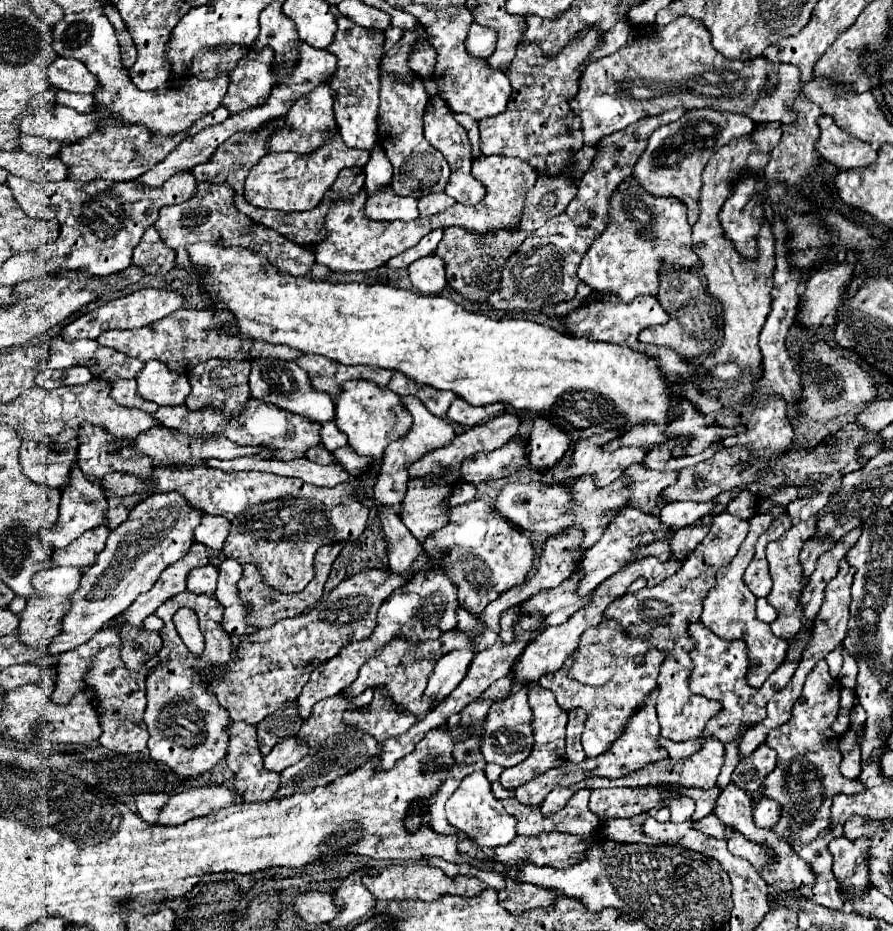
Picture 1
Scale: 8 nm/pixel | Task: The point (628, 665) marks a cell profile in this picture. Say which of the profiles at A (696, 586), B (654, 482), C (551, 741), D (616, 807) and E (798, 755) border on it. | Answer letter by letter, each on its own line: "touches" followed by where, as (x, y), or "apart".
A: touches (647, 640)
B: apart
C: touches (553, 696)
D: apart
E: apart

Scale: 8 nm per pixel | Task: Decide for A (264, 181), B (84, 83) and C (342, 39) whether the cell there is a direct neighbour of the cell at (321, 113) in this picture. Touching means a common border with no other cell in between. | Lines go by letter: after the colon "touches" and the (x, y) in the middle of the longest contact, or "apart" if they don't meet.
A: touches (301, 153)
B: apart
C: touches (333, 107)

